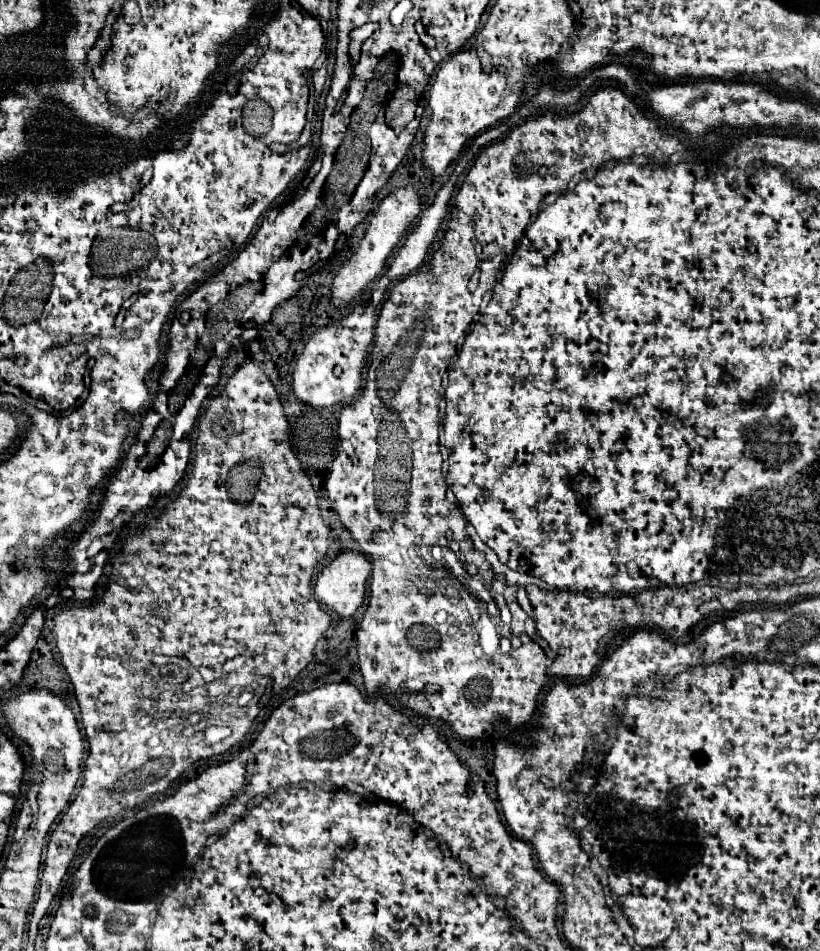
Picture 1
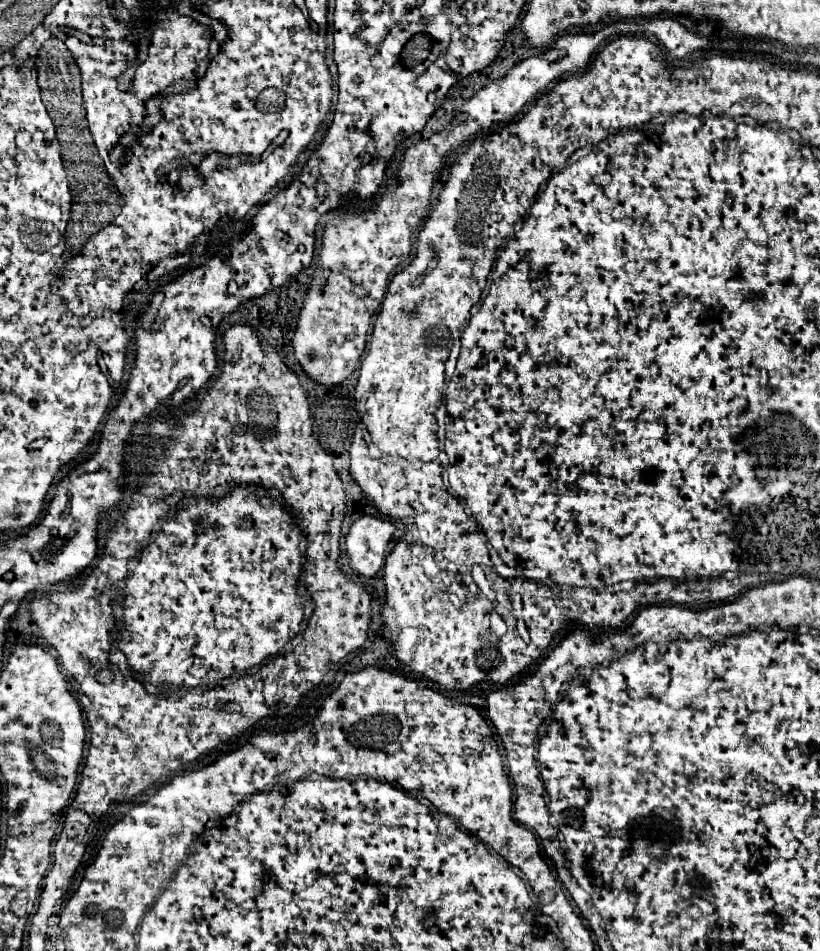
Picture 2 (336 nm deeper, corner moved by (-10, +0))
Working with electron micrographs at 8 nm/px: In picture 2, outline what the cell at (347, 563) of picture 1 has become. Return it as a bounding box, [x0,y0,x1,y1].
[346,516,396,578]

